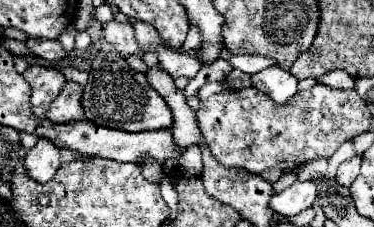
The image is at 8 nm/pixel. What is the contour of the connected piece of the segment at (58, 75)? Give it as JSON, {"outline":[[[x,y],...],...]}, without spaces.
{"outline":[[[29,65],[23,73],[25,81],[31,85],[31,105],[35,117],[43,119],[49,105],[55,101],[55,97],[63,91],[65,77],[61,71],[53,67],[43,65]]]}

